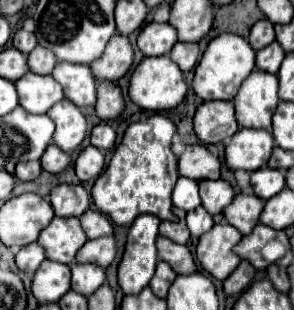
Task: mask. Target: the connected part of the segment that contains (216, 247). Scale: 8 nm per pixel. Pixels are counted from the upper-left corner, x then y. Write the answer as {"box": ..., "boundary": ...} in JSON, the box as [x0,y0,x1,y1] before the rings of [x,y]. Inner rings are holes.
{"box":[197,224,243,280],"boundary":[[[215,224],[211,232],[205,232],[197,244],[197,260],[217,280],[225,280],[241,262],[233,252],[233,246],[243,234],[231,224]]]}

